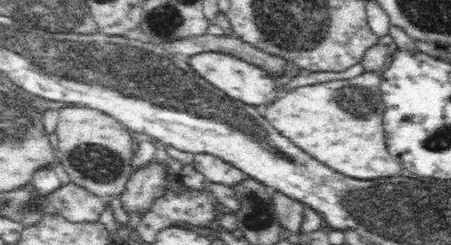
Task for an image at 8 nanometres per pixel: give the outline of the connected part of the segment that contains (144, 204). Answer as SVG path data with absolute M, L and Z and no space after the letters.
M152 162L147 168L132 172L124 191L118 196L130 219L144 219L154 203L164 195L169 174L165 167Z

